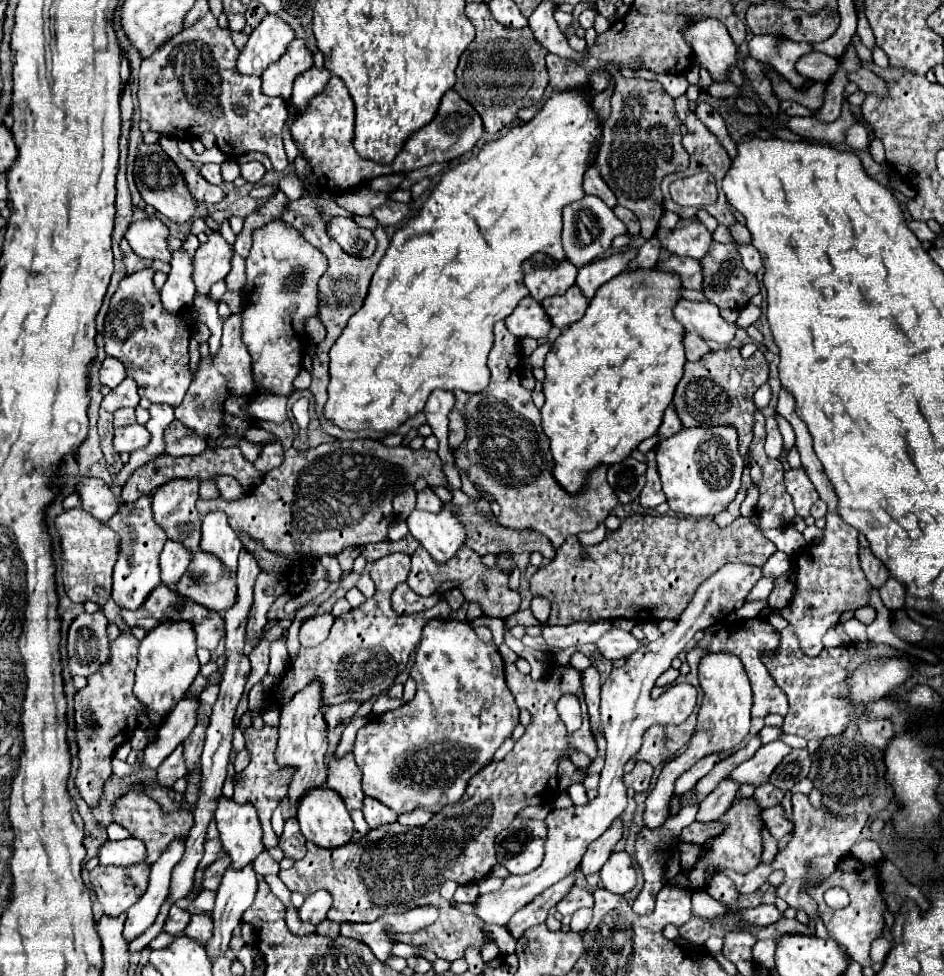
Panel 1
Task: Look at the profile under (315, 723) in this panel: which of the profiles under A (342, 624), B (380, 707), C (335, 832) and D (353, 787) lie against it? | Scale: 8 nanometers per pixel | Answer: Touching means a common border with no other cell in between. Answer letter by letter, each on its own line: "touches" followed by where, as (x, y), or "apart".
A: touches (304, 687)
B: apart
C: touches (303, 794)
D: touches (327, 770)

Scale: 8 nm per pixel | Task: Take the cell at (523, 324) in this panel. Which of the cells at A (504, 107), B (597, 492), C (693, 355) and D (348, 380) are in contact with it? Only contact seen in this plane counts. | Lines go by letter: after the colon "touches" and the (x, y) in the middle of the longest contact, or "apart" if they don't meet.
A: apart
B: touches (510, 331)
C: apart
D: touches (515, 306)

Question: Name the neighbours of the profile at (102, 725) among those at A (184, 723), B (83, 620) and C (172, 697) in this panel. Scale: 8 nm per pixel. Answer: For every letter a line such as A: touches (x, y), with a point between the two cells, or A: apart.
A: touches (111, 766)
B: touches (105, 662)
C: touches (134, 681)

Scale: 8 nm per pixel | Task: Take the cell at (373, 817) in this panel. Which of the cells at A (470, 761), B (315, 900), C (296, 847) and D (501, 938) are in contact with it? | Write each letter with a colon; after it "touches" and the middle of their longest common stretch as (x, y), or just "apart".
A: touches (383, 803)
B: apart
C: apart
D: touches (382, 825)

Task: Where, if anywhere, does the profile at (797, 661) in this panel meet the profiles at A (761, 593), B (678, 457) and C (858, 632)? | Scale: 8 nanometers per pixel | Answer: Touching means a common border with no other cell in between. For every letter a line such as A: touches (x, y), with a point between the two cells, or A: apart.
A: apart
B: apart
C: touches (859, 641)

